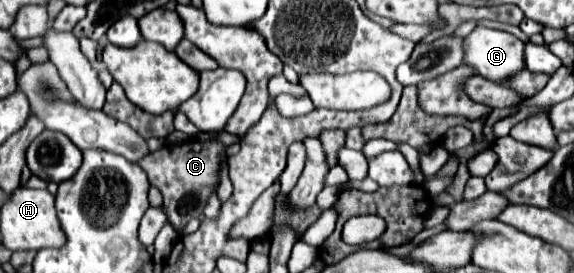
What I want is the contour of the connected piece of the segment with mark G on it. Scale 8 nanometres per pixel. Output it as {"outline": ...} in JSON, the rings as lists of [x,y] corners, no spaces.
{"outline":[[[476,27],[462,47],[462,63],[494,83],[504,83],[512,73],[524,69],[524,43],[506,31]]]}

